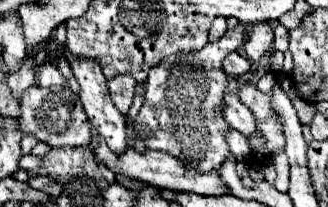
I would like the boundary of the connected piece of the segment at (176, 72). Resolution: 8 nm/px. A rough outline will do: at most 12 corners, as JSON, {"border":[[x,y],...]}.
{"border":[[245,25],[149,71],[137,151],[167,151],[187,167],[229,155],[227,75]]}

